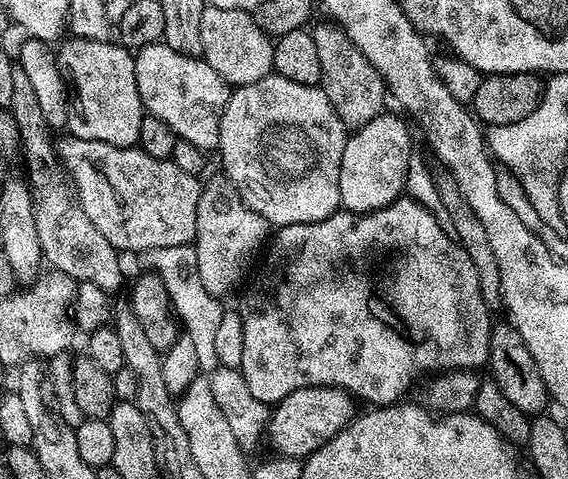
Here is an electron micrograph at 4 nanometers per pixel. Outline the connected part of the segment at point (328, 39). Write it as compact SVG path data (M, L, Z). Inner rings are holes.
M328 25L312 27L311 30L315 49L319 52L320 87L341 123L346 128L356 128L375 120L375 116L386 109L385 81L378 76L375 67L362 56L359 48L355 48L353 41L345 35L340 26Z

